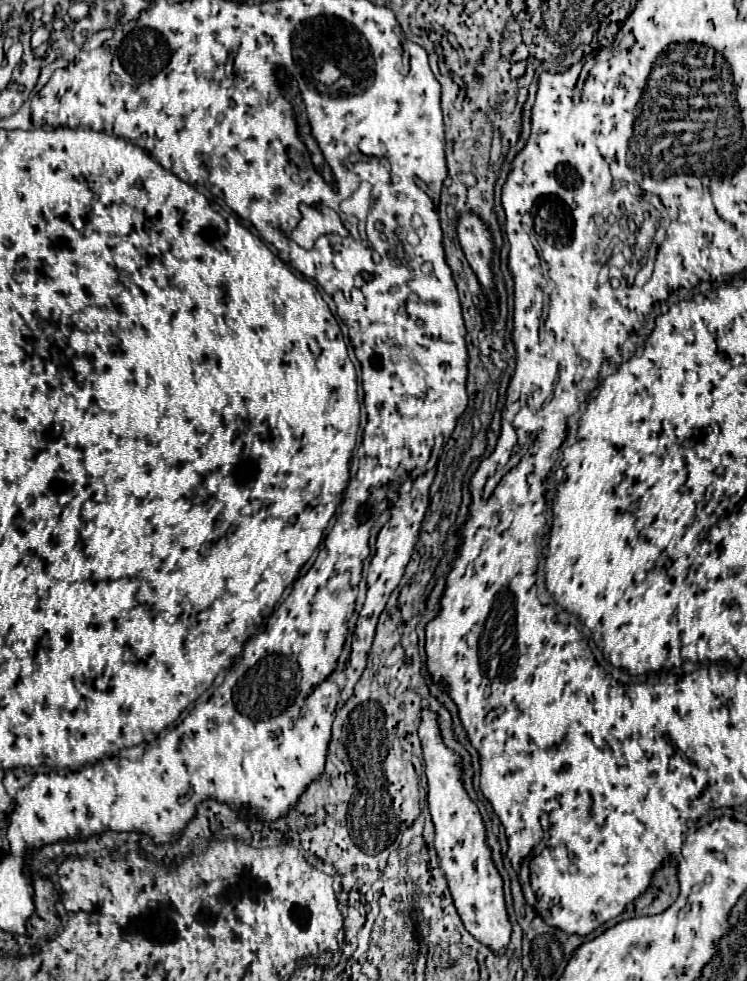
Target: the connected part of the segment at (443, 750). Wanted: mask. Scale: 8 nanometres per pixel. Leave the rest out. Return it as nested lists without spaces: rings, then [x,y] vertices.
[[[422,709],[418,735],[426,761],[428,805],[436,827],[436,851],[440,867],[446,873],[454,905],[464,921],[466,931],[470,931],[478,941],[492,947],[494,951],[502,951],[508,947],[512,933],[502,891],[502,877],[492,861],[492,851],[486,843],[486,827],[482,815],[464,791],[460,755],[444,745],[438,727],[438,713],[434,713],[432,709]]]

